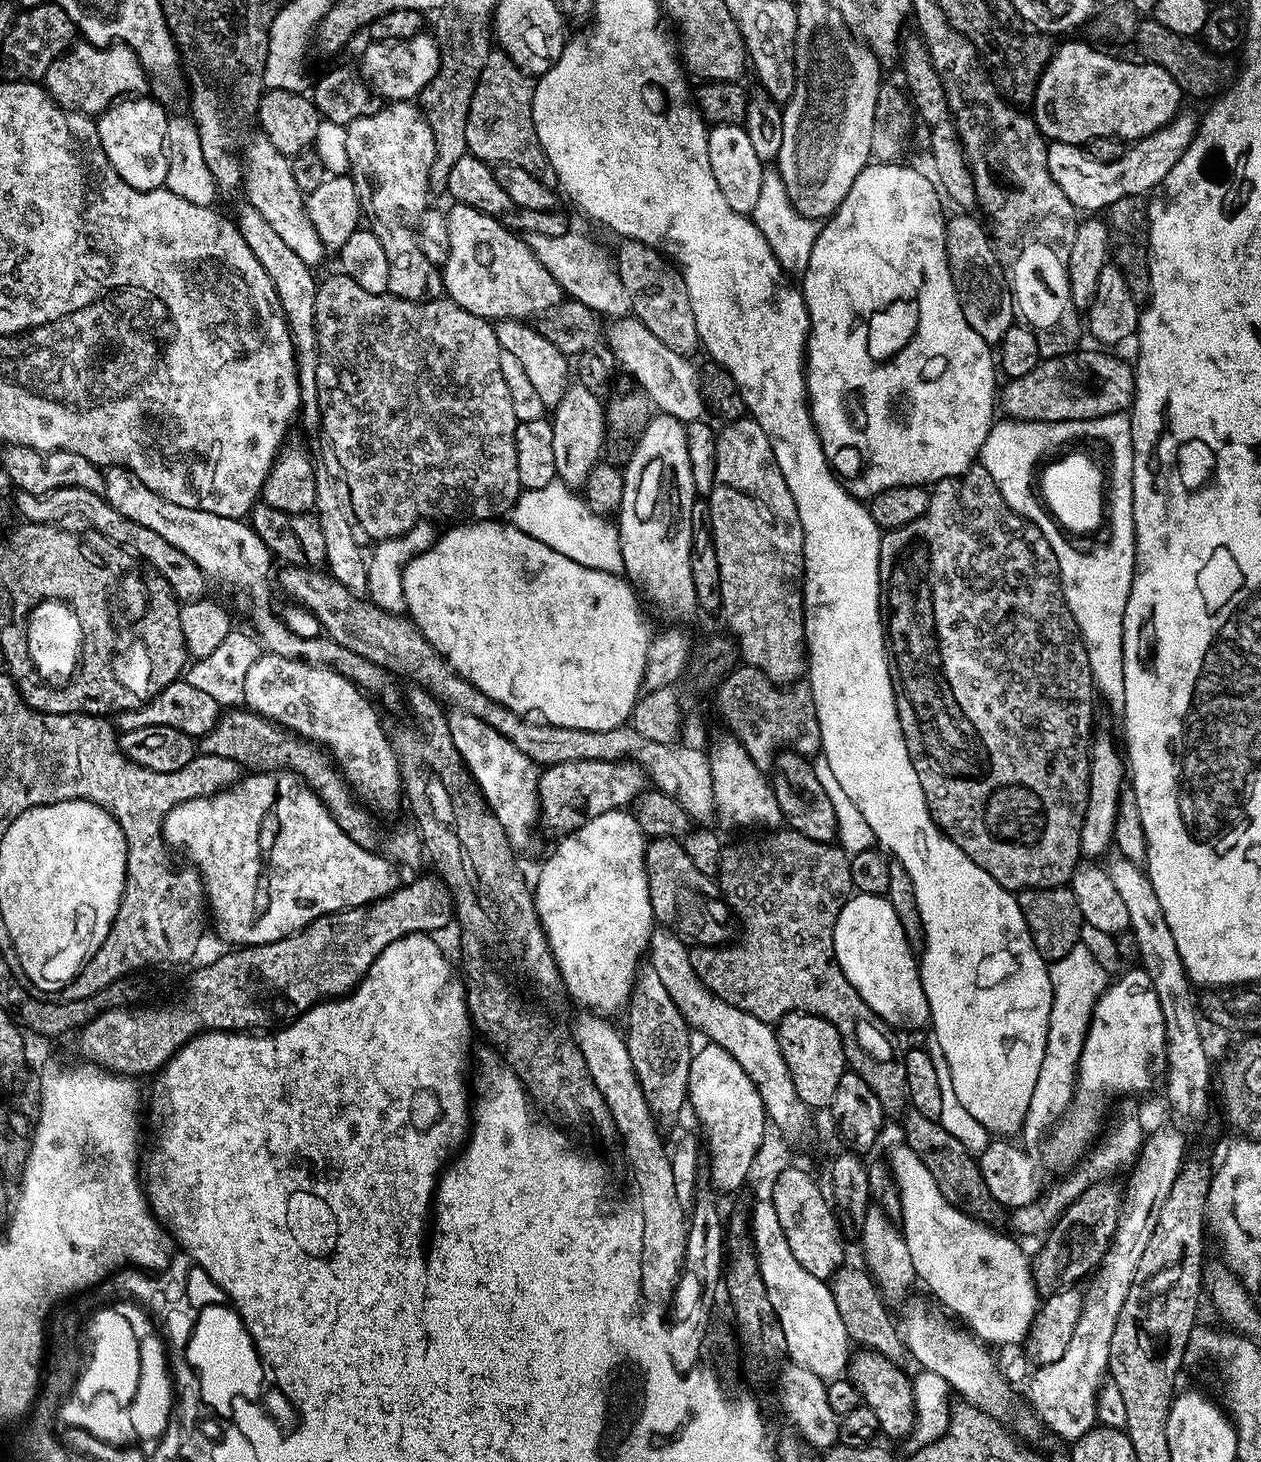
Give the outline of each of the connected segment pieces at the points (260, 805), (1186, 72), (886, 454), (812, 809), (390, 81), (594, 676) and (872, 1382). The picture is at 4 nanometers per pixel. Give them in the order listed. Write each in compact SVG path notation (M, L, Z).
M252 772L222 792L182 802L165 814L162 831L169 849L188 852L193 860L204 881L211 923L216 923L217 934L232 946L278 942L314 918L389 896L402 880L397 865L350 839L334 822L328 807L292 772Z
M1144 18L1139 21L1134 44L1140 47L1140 52L1144 55L1141 57L1147 63L1162 66L1162 70L1166 70L1166 74L1170 74L1170 78L1178 82L1181 93L1188 95L1189 92L1192 96L1212 98L1223 93L1233 83L1234 64L1232 68L1231 59L1216 55L1205 48L1199 39L1174 34L1174 30L1162 26L1162 22L1157 20Z
M904 162L869 163L868 167L862 170L862 174L854 178L854 186L850 186L850 194L846 194L838 210L823 221L818 238L814 242L814 250L810 250L810 262L802 277L804 301L808 307L808 407L812 409L812 421L820 435L828 464L840 477L845 490L860 502L871 501L873 496L882 494L882 490L890 490L894 486L931 486L940 480L965 472L977 463L994 423L992 411L995 408L997 411L998 408L998 364L994 359L994 348L984 341L982 334L978 334L974 326L970 326L970 322L966 322L966 314L962 314L962 306L952 281L952 271L946 254L945 201L937 185L929 180L918 169L907 168Z
M784 750L774 761L775 772L774 787L778 806L784 815L784 824L793 832L802 834L806 838L814 838L814 842L833 843L838 836L834 802L830 802L830 794L826 794L826 790L822 790L822 782L818 782L815 763L809 757Z
M421 34L411 40L372 42L364 52L364 61L358 64L365 80L372 85L377 96L388 102L412 102L440 73L440 47L432 34Z
M499 519L457 523L449 527L452 528L449 532L441 531L431 548L412 557L403 570L402 578L404 608L407 615L430 642L430 646L434 646L434 650L447 660L448 665L459 676L466 678L471 684L478 686L482 694L494 698L494 702L514 710L519 716L539 718L545 724L570 726L574 730L614 730L625 727L631 721L636 701L642 695L644 671L654 637L654 632L648 629L648 620L640 609L641 601L638 599L637 589L623 575L578 566L578 562L566 558L566 554L550 550L546 542L530 538L530 534L518 530L511 522L504 522L504 525L500 523Z
M867 1350L851 1353L848 1362L847 1379L860 1391L861 1401L878 1417L880 1431L892 1440L903 1441L912 1433L916 1424L915 1396L909 1373L900 1369L897 1361L882 1358L882 1354Z

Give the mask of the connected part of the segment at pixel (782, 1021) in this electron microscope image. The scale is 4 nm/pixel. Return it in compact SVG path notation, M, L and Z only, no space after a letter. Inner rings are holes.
M793 1010L780 1017L776 1037L778 1046L782 1046L786 1066L790 1066L790 1074L800 1097L809 1109L827 1109L834 1098L834 1092L838 1090L838 1082L842 1082L842 1074L846 1071L844 1043L836 1027L821 1016L809 1016L807 1012Z

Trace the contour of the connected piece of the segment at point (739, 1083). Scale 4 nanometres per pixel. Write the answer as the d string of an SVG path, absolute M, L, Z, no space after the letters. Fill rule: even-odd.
M711 1042L695 1053L690 1066L688 1095L690 1108L700 1115L700 1124L708 1135L710 1162L710 1184L736 1192L744 1183L749 1183L755 1155L762 1146L766 1127L766 1113L762 1094L754 1086L750 1074L722 1046Z

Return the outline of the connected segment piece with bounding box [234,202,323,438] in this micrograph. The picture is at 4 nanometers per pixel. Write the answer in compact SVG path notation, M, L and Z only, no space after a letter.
M242 202L236 213L237 228L246 240L246 244L253 251L262 268L270 274L274 282L277 303L288 321L291 330L292 344L295 345L296 370L299 374L300 410L298 424L303 430L314 438L323 433L321 422L321 408L318 406L317 390L317 346L316 346L316 290L318 287L317 277L314 278L313 269L302 262L298 254L286 245L281 237L266 222L266 218L255 210L252 204Z

